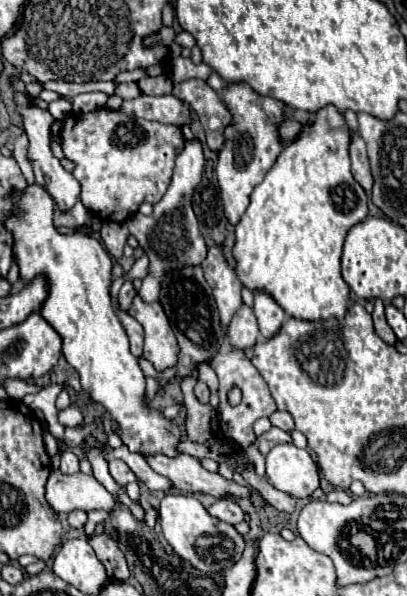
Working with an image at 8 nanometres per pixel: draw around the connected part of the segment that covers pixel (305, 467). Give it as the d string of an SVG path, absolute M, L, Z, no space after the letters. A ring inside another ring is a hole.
M281 443L269 451L265 461L267 477L275 489L301 499L311 497L311 493L319 489L319 471L307 449Z

